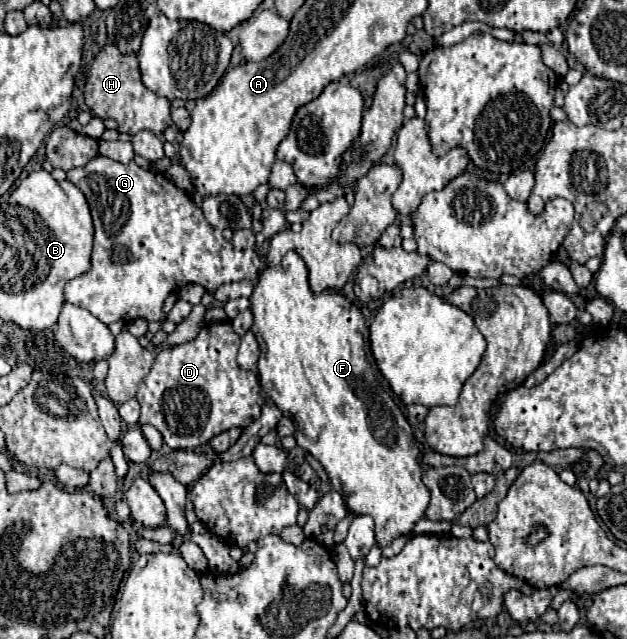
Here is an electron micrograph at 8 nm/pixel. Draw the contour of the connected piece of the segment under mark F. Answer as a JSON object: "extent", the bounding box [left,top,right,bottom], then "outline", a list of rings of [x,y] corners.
{"extent":[251,251,431,549],"outline":[[[289,251],[281,265],[267,267],[261,273],[251,295],[251,311],[255,317],[251,331],[261,347],[261,387],[281,409],[281,413],[291,417],[297,425],[297,445],[309,451],[323,465],[333,489],[343,497],[351,513],[373,517],[375,541],[381,549],[391,545],[393,539],[409,535],[415,523],[425,515],[431,495],[421,481],[423,469],[419,465],[419,449],[411,425],[395,405],[393,397],[389,397],[389,393],[379,385],[371,365],[365,359],[365,319],[361,311],[341,293],[311,293],[305,261],[295,251]]]}

